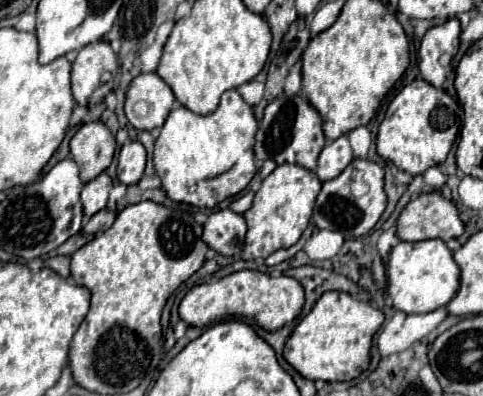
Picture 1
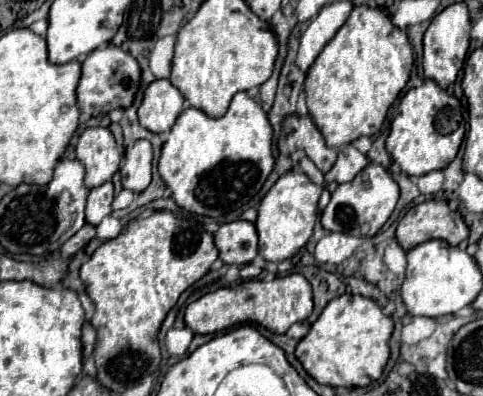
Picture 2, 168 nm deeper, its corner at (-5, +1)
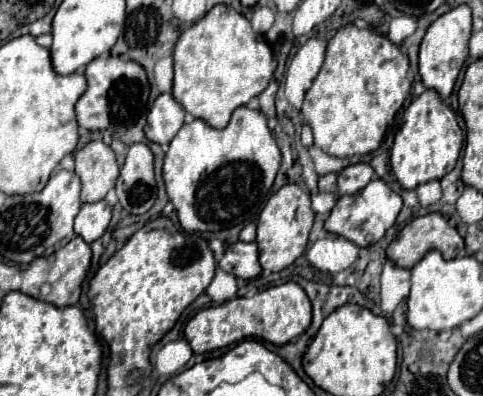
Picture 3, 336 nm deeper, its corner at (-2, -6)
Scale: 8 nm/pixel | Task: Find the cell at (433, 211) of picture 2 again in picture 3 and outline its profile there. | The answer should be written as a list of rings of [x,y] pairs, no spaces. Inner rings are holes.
[[[433,212],[427,216],[415,218],[397,234],[397,238],[387,248],[387,260],[391,260],[395,266],[411,270],[431,250],[439,250],[445,260],[451,260],[451,258],[457,258],[459,254],[463,254],[463,248],[465,248],[465,242],[457,234],[457,230],[453,226],[449,226],[449,222],[439,212]]]

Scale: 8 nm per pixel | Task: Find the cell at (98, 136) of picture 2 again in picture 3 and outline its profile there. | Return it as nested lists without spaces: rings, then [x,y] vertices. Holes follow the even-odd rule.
[[[101,140],[89,142],[85,148],[81,148],[75,154],[75,174],[81,180],[81,202],[103,200],[119,178],[119,164],[115,160],[115,152],[111,150],[111,146],[103,144]]]

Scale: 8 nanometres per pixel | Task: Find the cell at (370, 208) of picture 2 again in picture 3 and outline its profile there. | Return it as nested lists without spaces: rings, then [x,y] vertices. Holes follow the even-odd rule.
[[[371,180],[361,192],[353,194],[353,196],[341,196],[329,216],[329,220],[325,222],[325,228],[333,234],[339,234],[351,242],[355,242],[357,246],[365,248],[371,246],[375,242],[379,242],[385,232],[395,224],[399,212],[401,212],[403,200],[401,196],[397,196],[383,180]]]

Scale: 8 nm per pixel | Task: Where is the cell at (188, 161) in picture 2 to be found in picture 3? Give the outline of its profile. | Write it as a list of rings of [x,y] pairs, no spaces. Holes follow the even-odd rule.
[[[241,106],[233,112],[233,118],[227,128],[217,130],[203,120],[193,120],[191,124],[183,124],[177,136],[169,144],[169,152],[165,154],[163,178],[167,186],[169,200],[177,208],[179,222],[187,232],[217,232],[237,224],[249,224],[253,220],[245,220],[247,212],[253,218],[255,212],[267,202],[267,192],[273,186],[275,174],[281,164],[281,152],[277,148],[273,132],[267,128],[267,116],[261,110],[251,110]]]

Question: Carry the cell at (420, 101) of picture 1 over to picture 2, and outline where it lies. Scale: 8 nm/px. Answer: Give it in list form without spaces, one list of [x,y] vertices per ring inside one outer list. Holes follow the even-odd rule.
[[[424,81],[420,87],[410,89],[398,105],[398,115],[392,121],[390,135],[386,139],[386,151],[392,155],[392,159],[402,167],[406,175],[424,175],[434,169],[444,169],[450,165],[450,161],[456,157],[460,143],[466,133],[466,123],[462,119],[462,105],[454,95],[448,95],[444,89],[440,89],[434,81]]]

